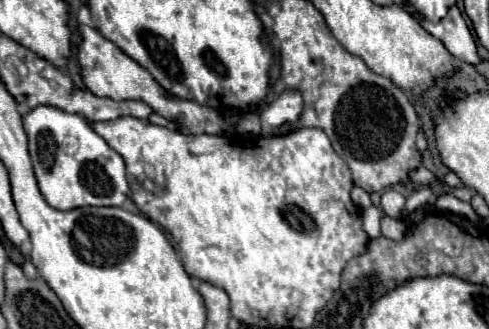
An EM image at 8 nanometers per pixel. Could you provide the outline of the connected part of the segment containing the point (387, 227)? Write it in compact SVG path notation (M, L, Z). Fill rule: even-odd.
M383 217L381 219L381 233L393 241L401 241L403 235L405 235L405 221L397 221L397 219L391 219L391 217Z

